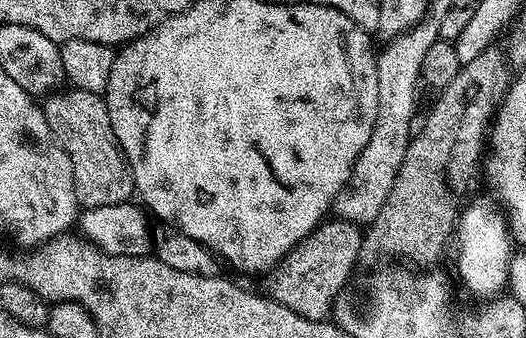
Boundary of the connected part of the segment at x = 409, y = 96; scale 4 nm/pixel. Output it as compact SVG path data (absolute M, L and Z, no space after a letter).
M430 25L424 29L414 33L406 33L398 36L394 43L395 45L386 49L385 52L380 52L377 61L377 80L379 81L379 109L377 110L377 116L375 117L375 129L371 129L371 137L367 140L367 145L363 145L363 149L359 153L357 160L355 161L353 168L349 173L349 179L346 180L344 186L341 188L339 194L339 203L341 201L341 215L340 218L346 223L354 225L368 225L375 221L375 217L379 217L379 209L383 209L383 201L387 201L387 197L391 193L391 185L395 185L395 177L399 173L399 165L403 165L403 157L407 153L407 145L409 140L415 131L415 119L413 123L413 114L417 111L417 87L419 88L419 80L421 78L421 66L423 65L423 53L427 53L427 49L431 49L431 45L439 37L436 26Z

